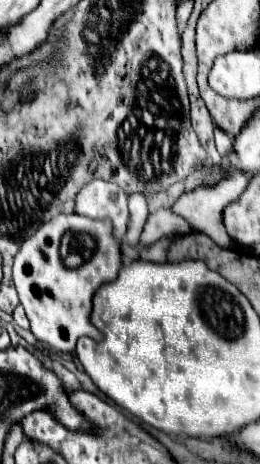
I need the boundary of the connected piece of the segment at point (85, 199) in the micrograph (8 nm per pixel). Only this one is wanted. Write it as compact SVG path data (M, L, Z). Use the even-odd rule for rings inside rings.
M102 179L88 181L76 197L76 213L90 219L112 219L114 235L122 241L128 227L126 193L116 185Z

